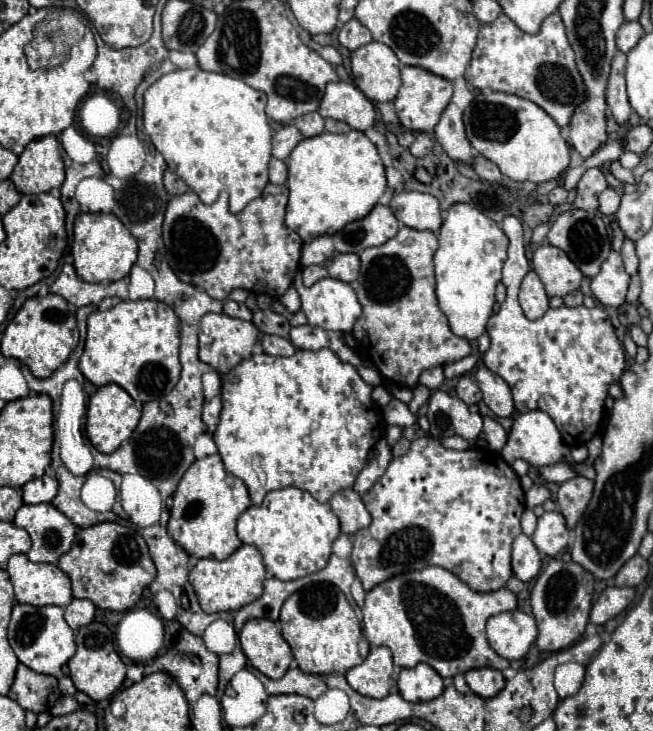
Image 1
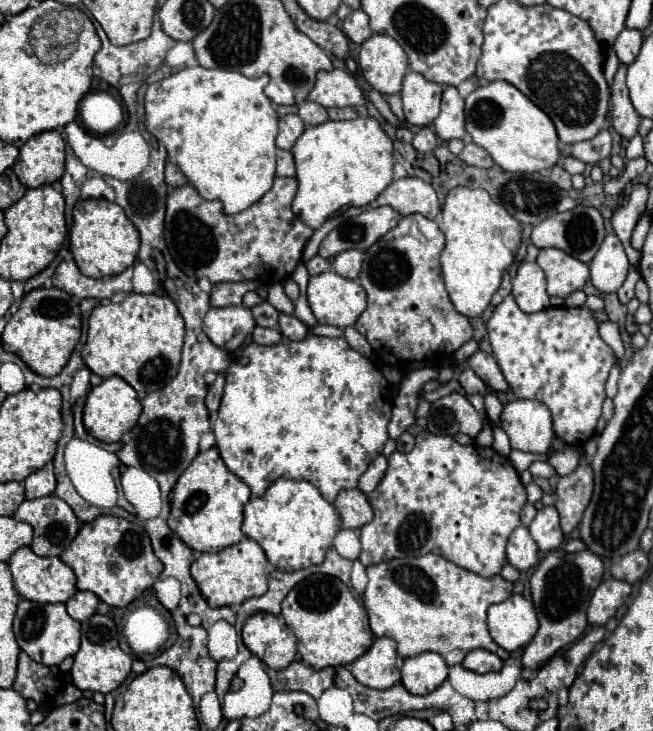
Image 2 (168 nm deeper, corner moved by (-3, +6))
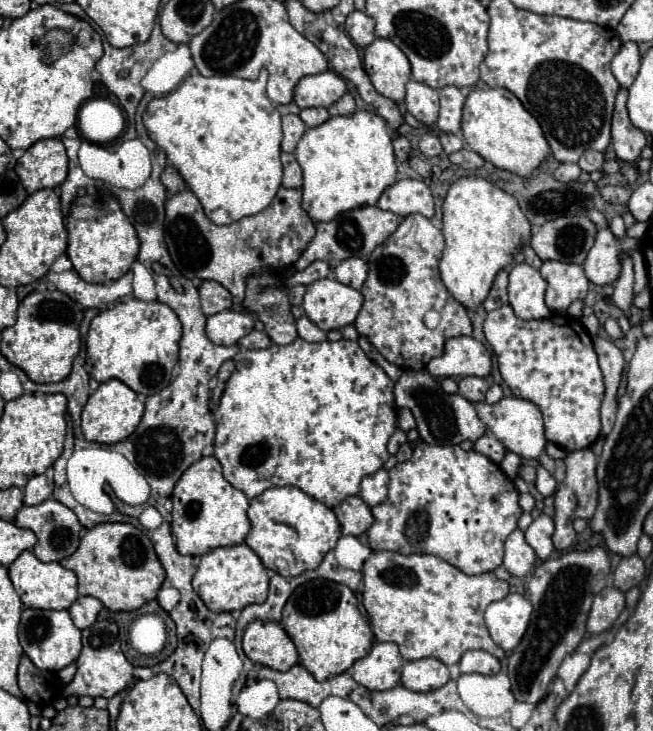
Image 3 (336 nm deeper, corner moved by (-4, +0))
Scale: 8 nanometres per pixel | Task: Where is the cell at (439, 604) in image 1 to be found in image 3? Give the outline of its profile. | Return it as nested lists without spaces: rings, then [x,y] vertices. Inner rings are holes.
[[[373,551],[367,563],[363,565],[363,605],[367,609],[369,623],[377,641],[393,641],[399,645],[403,659],[423,659],[435,657],[445,665],[459,663],[461,655],[469,649],[483,649],[497,659],[505,657],[505,651],[493,643],[485,621],[483,609],[497,599],[503,599],[509,593],[509,583],[497,579],[493,573],[465,575],[457,567],[435,555],[401,555],[395,551]]]

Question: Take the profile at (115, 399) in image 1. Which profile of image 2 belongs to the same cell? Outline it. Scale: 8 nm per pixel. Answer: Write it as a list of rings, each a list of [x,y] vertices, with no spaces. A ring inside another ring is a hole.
[[[108,377],[100,385],[92,387],[84,405],[84,427],[86,431],[102,441],[102,443],[116,443],[124,433],[128,433],[142,413],[142,405],[138,401],[136,391],[120,377]]]

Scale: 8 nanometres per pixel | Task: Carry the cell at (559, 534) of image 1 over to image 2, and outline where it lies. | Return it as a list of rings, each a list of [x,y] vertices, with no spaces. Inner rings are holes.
[[[544,507],[542,511],[538,511],[528,529],[540,551],[554,551],[564,541],[564,533],[560,529],[560,515],[556,507]]]

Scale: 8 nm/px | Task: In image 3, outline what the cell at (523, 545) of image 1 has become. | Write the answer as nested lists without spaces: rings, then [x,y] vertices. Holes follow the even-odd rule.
[[[515,529],[505,541],[503,567],[515,577],[525,577],[533,569],[533,563],[535,563],[535,551],[525,543],[523,531]]]

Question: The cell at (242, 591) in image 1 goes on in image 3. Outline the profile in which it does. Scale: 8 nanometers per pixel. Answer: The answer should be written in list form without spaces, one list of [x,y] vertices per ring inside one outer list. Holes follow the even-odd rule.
[[[245,543],[233,547],[217,547],[201,557],[197,573],[193,577],[193,589],[211,611],[243,609],[251,603],[263,603],[267,599],[269,589],[267,573],[269,571],[263,567],[261,559]]]

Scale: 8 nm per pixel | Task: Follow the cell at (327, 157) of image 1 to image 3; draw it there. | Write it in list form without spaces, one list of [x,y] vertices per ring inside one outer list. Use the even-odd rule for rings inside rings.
[[[355,111],[355,115],[329,117],[319,127],[307,129],[297,143],[295,157],[303,169],[303,209],[309,213],[313,221],[331,221],[339,213],[349,211],[351,207],[377,205],[381,193],[395,183],[397,163],[387,123],[371,111]]]

